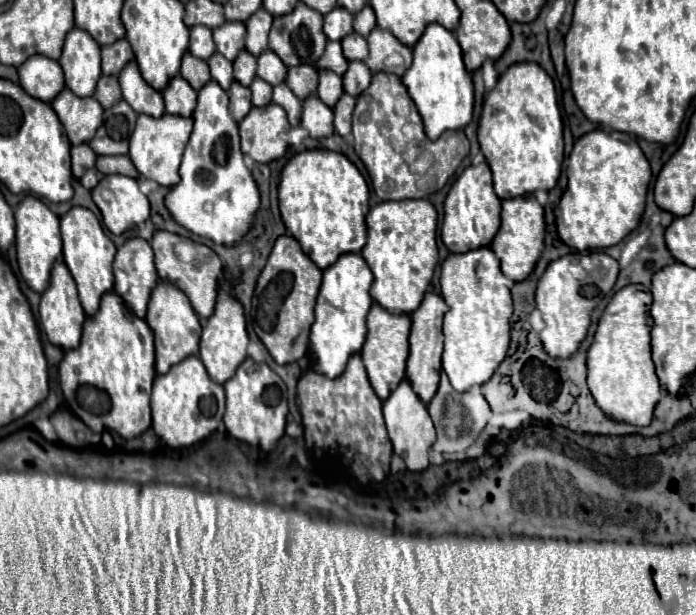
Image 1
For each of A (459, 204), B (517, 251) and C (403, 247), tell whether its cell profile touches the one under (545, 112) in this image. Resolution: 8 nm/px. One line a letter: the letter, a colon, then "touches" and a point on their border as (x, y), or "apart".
A: touches (492, 179)
B: touches (517, 196)
C: apart

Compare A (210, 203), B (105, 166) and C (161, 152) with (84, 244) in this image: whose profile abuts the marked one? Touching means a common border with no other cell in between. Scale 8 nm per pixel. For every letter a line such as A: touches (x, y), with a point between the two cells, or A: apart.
A: apart
B: apart
C: apart

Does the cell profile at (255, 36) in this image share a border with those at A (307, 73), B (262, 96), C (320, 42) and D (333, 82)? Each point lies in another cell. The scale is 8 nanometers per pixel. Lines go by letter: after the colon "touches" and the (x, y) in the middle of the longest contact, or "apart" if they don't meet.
A: apart
B: apart
C: touches (268, 32)
D: apart

